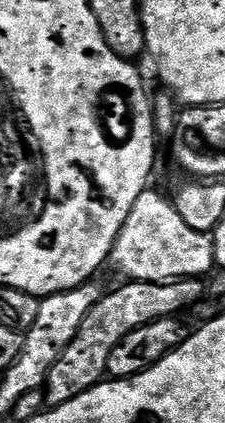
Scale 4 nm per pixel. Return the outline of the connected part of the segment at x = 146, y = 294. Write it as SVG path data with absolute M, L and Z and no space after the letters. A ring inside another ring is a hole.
M183 277L180 281L128 280L123 284L127 285L112 293L111 290L104 292L93 311L85 315L73 343L69 343L61 359L53 363L53 371L49 371L45 386L48 406L69 403L104 380L108 376L109 355L113 355L113 347L117 347L129 331L137 331L137 327L145 327L162 317L182 314L182 309L190 310L204 300L204 282L197 277Z

